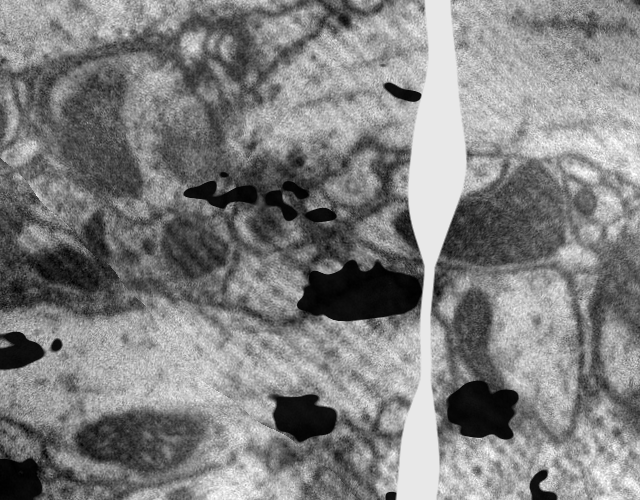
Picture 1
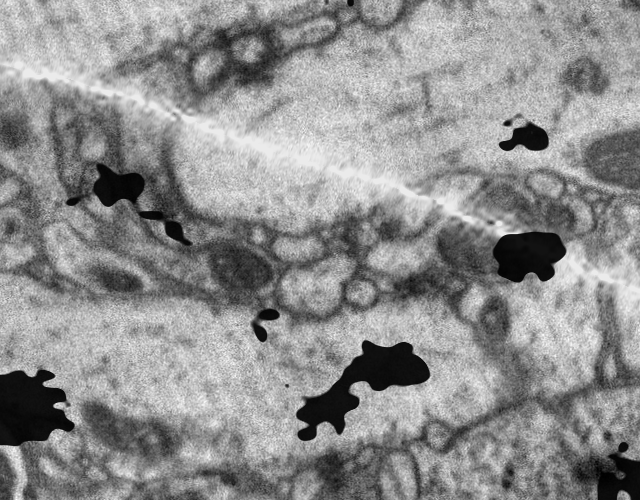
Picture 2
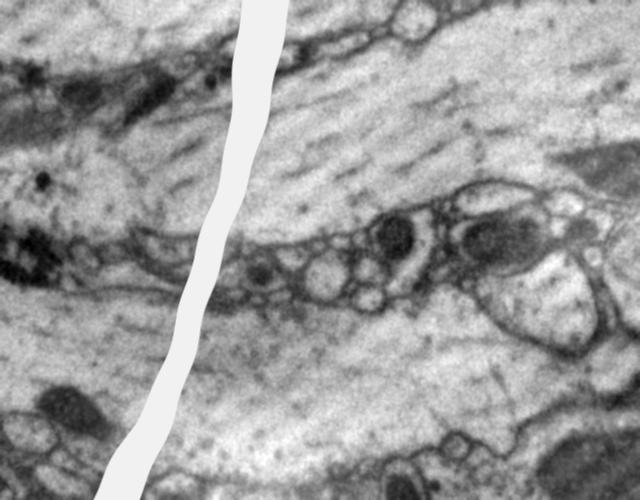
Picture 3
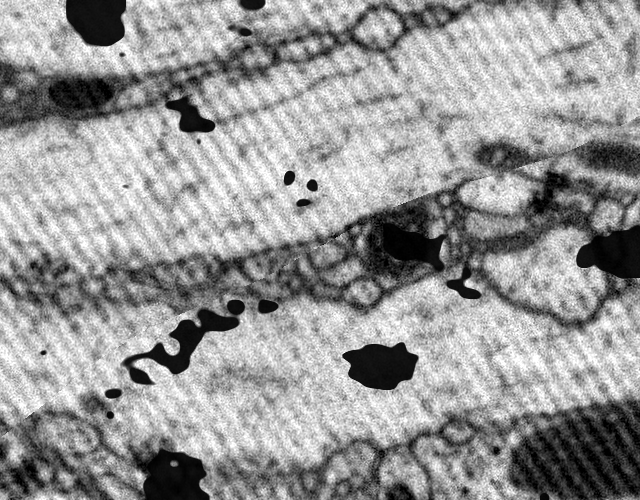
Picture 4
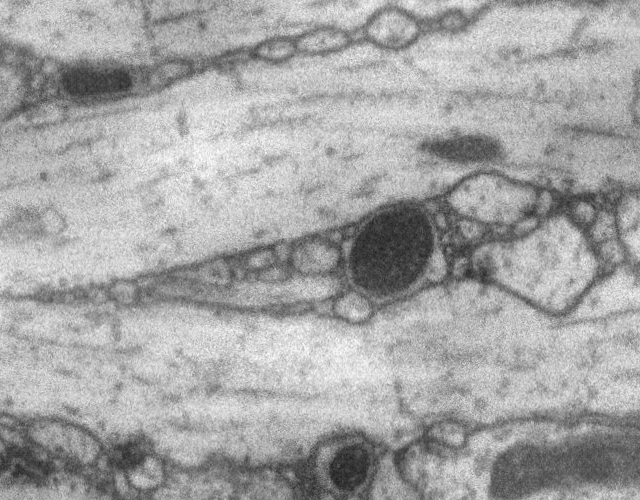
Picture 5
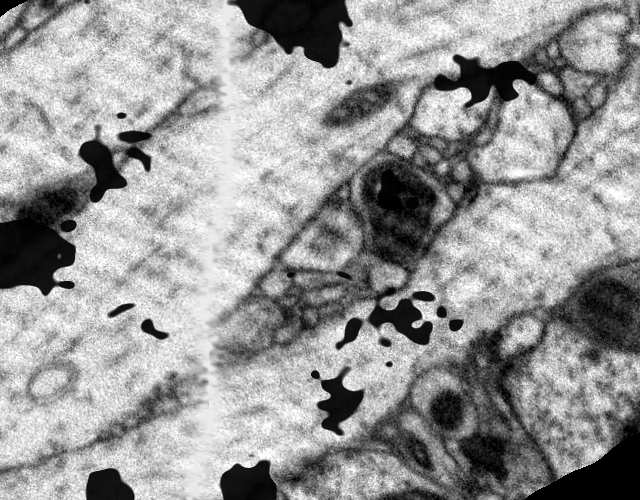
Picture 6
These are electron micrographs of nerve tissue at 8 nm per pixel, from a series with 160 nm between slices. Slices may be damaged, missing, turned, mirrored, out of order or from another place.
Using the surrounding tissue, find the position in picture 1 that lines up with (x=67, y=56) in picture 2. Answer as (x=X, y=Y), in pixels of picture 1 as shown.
(x=36, y=49)

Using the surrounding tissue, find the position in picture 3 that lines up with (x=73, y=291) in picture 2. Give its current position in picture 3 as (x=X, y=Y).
(x=61, y=287)

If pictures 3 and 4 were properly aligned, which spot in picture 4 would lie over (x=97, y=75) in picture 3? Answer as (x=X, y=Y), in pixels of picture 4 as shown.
(x=92, y=84)

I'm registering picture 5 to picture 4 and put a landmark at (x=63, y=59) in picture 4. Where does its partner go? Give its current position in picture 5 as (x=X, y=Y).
(x=75, y=52)

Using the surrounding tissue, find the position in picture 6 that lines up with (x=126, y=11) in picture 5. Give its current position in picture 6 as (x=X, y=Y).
(x=36, y=139)

